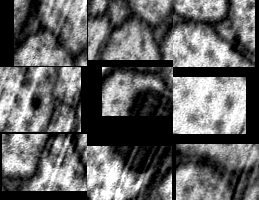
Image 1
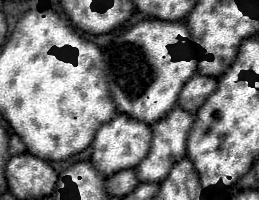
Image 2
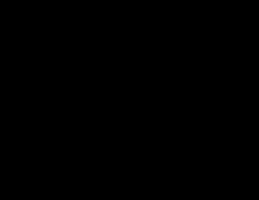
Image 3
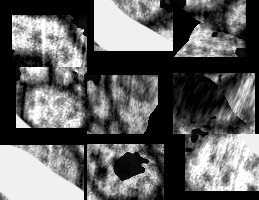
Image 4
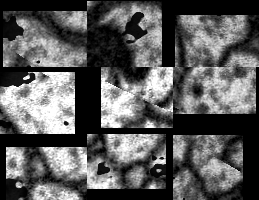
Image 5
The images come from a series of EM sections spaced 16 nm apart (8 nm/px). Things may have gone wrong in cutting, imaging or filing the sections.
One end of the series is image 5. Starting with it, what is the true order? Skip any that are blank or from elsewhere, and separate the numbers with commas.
5, 1, 2, 4

